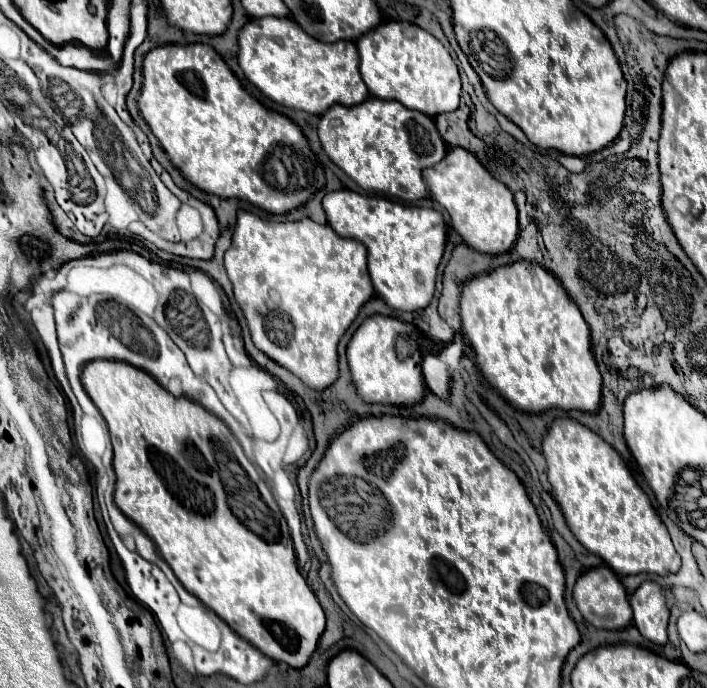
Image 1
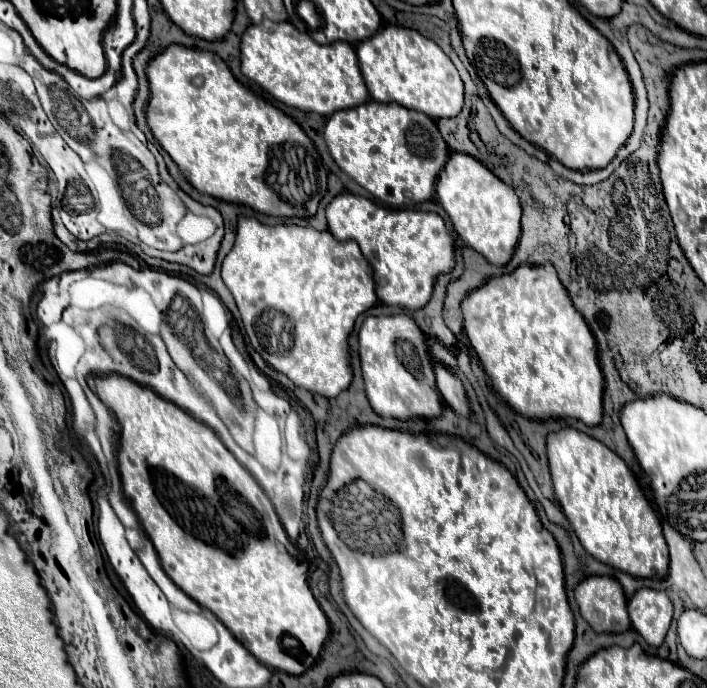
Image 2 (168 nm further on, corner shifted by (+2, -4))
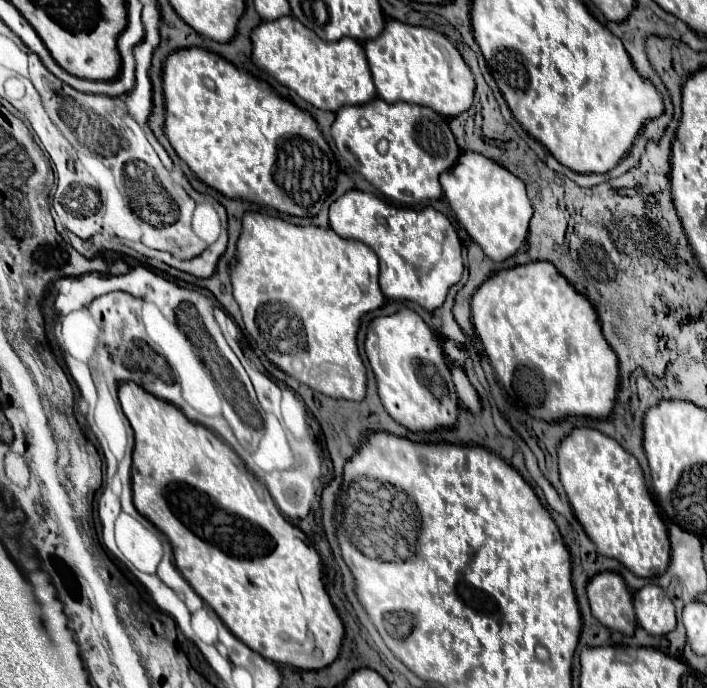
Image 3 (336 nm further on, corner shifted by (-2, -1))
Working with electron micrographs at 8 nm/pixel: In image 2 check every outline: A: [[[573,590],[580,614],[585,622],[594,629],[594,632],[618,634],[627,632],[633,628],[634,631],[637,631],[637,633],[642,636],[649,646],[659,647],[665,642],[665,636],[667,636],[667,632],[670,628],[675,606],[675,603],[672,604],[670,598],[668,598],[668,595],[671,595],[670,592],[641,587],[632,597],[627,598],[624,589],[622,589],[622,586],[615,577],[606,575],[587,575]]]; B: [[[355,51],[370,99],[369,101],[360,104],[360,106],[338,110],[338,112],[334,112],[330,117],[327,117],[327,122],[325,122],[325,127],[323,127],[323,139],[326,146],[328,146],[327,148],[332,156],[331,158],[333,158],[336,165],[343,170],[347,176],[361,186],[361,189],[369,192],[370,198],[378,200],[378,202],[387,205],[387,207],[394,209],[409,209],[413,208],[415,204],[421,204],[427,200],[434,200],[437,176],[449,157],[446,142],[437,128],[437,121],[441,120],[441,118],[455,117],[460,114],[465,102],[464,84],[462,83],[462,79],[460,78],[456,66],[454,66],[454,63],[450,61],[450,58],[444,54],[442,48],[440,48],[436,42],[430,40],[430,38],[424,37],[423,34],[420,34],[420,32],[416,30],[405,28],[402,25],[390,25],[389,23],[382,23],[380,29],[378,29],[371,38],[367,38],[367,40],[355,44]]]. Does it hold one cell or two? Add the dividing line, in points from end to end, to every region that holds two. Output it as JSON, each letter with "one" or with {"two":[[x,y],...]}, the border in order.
{"A":{"two":[[628,598],[626,609],[632,627]]},"B":{"two":[[370,98],[377,101],[400,103],[405,107],[425,113],[436,121]]}}

